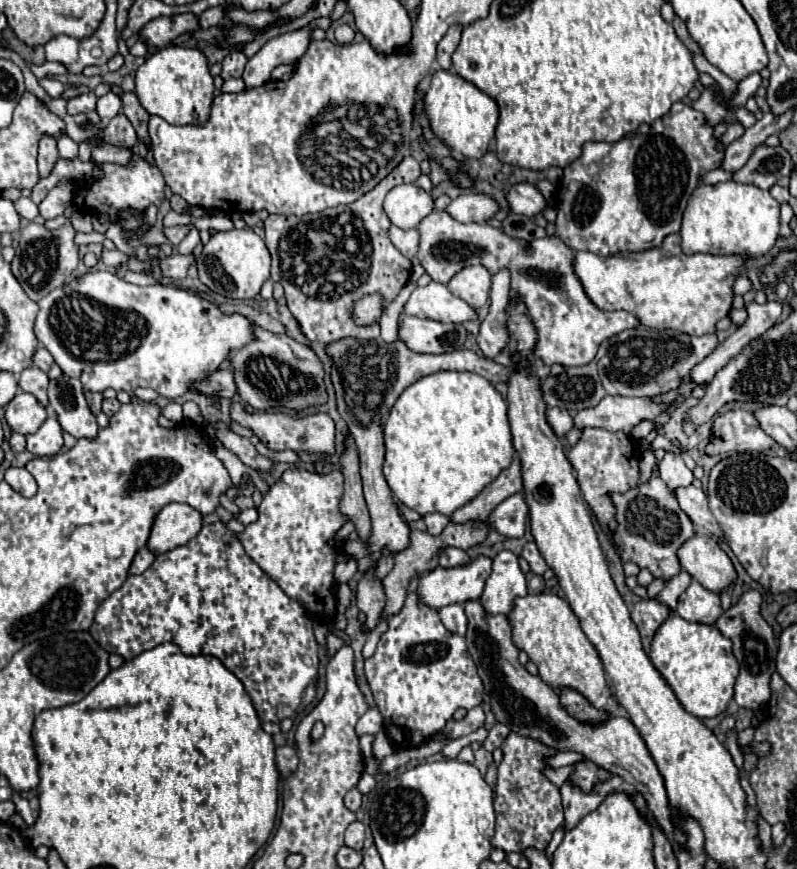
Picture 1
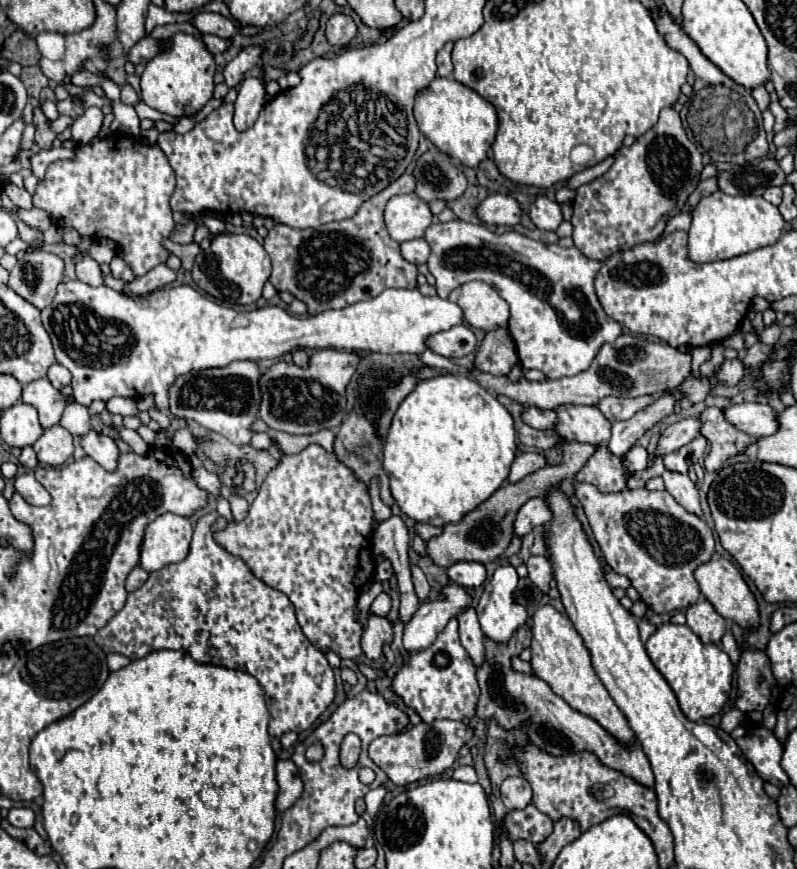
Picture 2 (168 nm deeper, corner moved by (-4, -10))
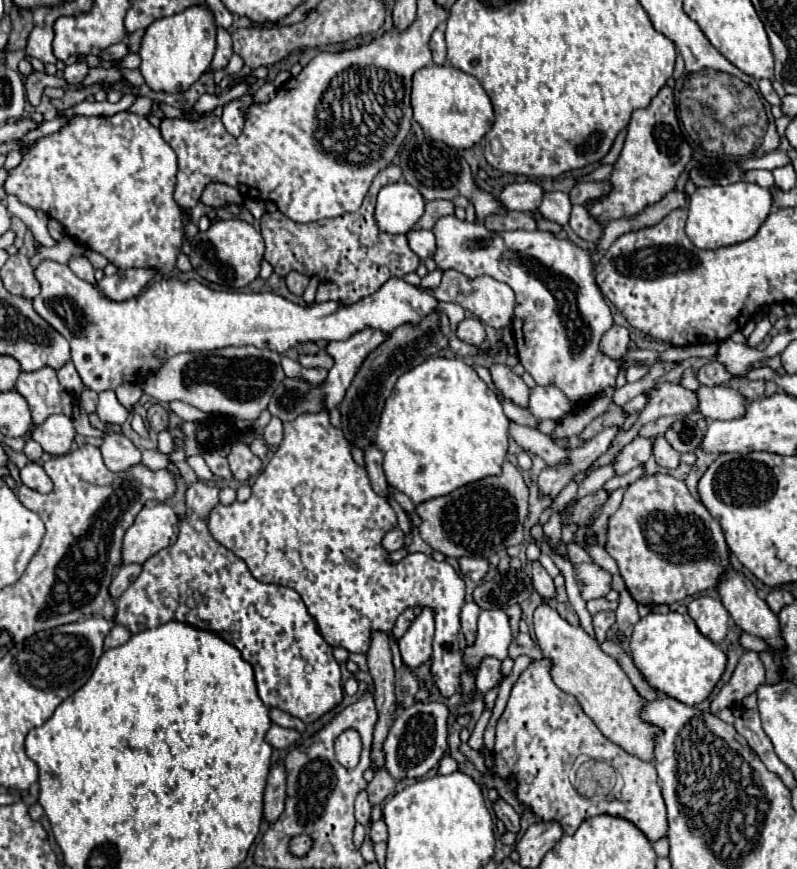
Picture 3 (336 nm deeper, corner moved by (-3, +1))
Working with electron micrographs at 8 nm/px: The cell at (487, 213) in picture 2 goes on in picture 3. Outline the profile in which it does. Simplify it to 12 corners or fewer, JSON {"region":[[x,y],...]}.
{"region":[[537,182],[509,184],[499,200],[507,210],[535,212],[543,200]]}

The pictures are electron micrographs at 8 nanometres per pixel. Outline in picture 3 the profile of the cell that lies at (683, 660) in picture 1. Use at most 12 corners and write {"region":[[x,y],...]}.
{"region":[[651,612],[629,654],[651,688],[687,706],[727,662],[679,612]]}

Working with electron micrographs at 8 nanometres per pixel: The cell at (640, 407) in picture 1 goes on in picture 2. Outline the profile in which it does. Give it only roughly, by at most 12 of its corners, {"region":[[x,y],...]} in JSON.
{"region":[[558,407],[556,433],[606,443],[612,423],[598,407]]}

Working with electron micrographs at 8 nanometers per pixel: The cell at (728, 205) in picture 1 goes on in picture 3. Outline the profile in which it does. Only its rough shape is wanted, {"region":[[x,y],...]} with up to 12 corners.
{"region":[[759,184],[697,188],[685,232],[697,248],[755,236],[773,206]]}

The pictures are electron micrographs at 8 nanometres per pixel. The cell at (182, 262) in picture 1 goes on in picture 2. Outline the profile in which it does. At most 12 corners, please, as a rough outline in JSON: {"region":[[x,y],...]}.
{"region":[[158,265],[130,281],[126,295],[146,295],[176,281],[176,271]]}

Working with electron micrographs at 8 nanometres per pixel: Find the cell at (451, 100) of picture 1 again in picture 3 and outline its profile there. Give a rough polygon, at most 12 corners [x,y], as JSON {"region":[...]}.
{"region":[[451,64],[413,74],[425,136],[479,144],[493,108],[479,80]]}

